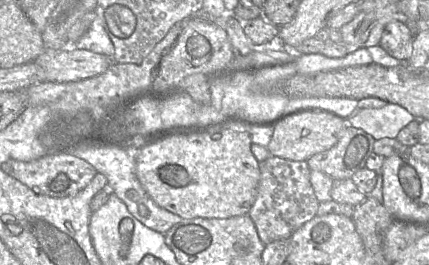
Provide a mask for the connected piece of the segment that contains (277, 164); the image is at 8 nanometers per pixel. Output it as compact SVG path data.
M269 156L260 162L260 181L255 202L248 216L254 222L261 241L266 245L289 239L296 230L317 215L319 201L310 181L306 161L291 161Z

